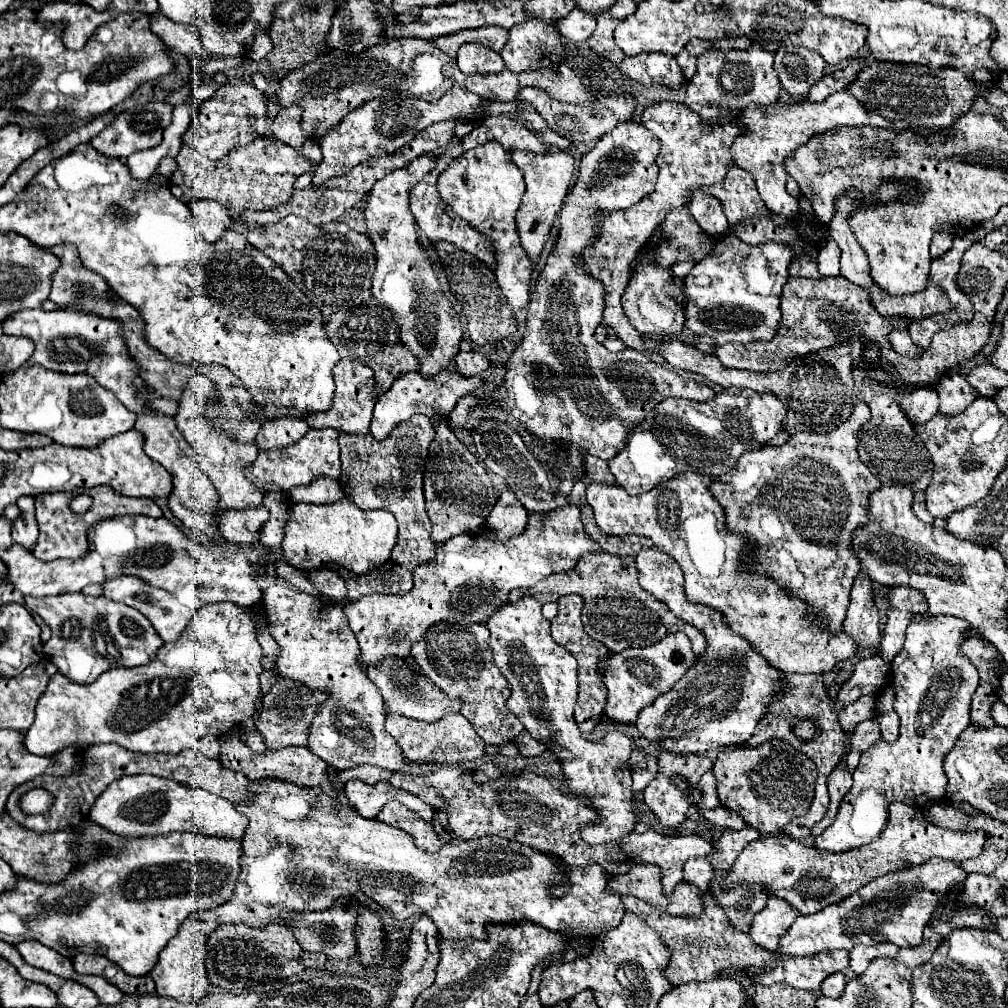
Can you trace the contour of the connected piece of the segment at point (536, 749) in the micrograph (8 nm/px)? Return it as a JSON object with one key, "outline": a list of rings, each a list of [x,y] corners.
{"outline":[[[524,729],[522,731],[522,737],[520,737],[520,743],[518,743],[518,749],[524,757],[530,757],[530,755],[538,755],[544,751],[544,745],[540,745],[540,741],[532,739],[532,736]]]}

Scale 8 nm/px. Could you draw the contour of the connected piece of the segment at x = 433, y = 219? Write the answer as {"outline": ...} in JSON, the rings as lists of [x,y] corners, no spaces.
{"outline":[[[436,157],[434,163],[436,163],[434,169],[420,183],[416,183],[410,191],[410,211],[416,219],[418,235],[420,235],[420,239],[424,239],[422,245],[430,245],[434,241],[444,239],[444,241],[450,241],[450,243],[454,243],[456,247],[460,247],[464,251],[470,251],[470,253],[478,255],[478,259],[482,263],[486,263],[490,269],[494,269],[494,257],[490,253],[492,245],[488,245],[488,241],[484,241],[484,237],[474,233],[468,223],[464,223],[460,217],[456,217],[456,213],[450,213],[448,205],[444,205],[444,201],[440,201],[440,195],[436,193],[436,179],[438,179],[438,173],[446,167],[446,163],[444,163],[442,157]]]}

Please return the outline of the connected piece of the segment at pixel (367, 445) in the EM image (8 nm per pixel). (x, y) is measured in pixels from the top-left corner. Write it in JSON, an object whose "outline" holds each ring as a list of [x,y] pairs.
{"outline":[[[416,415],[400,421],[392,433],[376,441],[370,433],[344,433],[344,451],[340,451],[340,485],[360,509],[388,509],[398,521],[398,541],[392,549],[392,561],[408,571],[432,561],[436,543],[430,541],[430,519],[424,507],[422,473],[426,449],[434,437],[430,417]]]}

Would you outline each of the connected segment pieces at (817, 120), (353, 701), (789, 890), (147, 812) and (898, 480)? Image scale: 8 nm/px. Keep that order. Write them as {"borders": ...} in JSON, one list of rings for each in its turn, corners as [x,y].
{"borders":[[[[840,91],[830,97],[826,97],[822,103],[814,103],[808,99],[788,99],[788,103],[778,101],[774,105],[748,105],[740,113],[736,113],[730,119],[732,125],[740,127],[740,135],[734,137],[734,143],[730,147],[734,165],[752,173],[758,193],[762,201],[772,209],[774,213],[784,213],[784,217],[792,217],[792,213],[798,211],[798,199],[786,193],[786,179],[788,175],[784,173],[782,159],[790,155],[794,149],[798,149],[804,141],[808,141],[812,135],[834,129],[838,125],[850,125],[850,127],[860,127],[860,125],[872,125],[872,127],[894,127],[894,129],[910,129],[904,123],[890,123],[882,119],[876,113],[868,113],[860,101],[850,97],[850,93]]],[[[268,583],[264,589],[264,607],[268,613],[268,631],[280,645],[276,671],[282,677],[296,679],[312,689],[328,691],[330,697],[320,705],[308,737],[308,749],[324,759],[334,769],[350,769],[358,765],[374,765],[390,771],[402,771],[406,765],[416,765],[428,771],[428,763],[410,761],[398,741],[384,729],[384,699],[376,685],[368,681],[356,665],[360,655],[358,641],[348,627],[344,611],[328,597],[294,591],[278,583]]],[[[892,803],[888,809],[888,823],[882,835],[864,845],[844,853],[820,851],[792,837],[764,837],[748,843],[734,865],[720,877],[724,887],[730,885],[760,885],[766,895],[786,901],[792,909],[802,915],[816,913],[826,905],[842,901],[870,881],[900,871],[912,865],[920,865],[932,857],[950,861],[968,861],[984,853],[988,845],[988,835],[984,831],[954,831],[938,827],[924,817],[924,811],[906,803]]],[[[154,775],[120,777],[118,781],[112,781],[112,785],[108,785],[108,789],[92,805],[88,819],[120,835],[166,835],[172,831],[192,831],[238,841],[244,837],[248,827],[246,817],[236,813],[230,801],[204,789]]],[[[874,397],[870,403],[872,419],[858,431],[858,453],[862,463],[878,477],[882,485],[910,487],[912,491],[924,491],[932,475],[930,453],[914,433],[904,411],[890,397]]]]}

